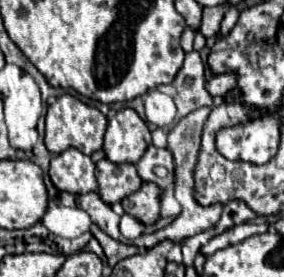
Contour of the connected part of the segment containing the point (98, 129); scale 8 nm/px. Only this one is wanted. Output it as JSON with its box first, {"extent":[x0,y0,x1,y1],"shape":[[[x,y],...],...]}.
{"extent":[45,94,107,156],"shape":[[[71,94],[59,96],[49,108],[47,108],[47,126],[45,126],[45,146],[47,150],[57,156],[67,148],[77,148],[83,154],[93,154],[95,150],[101,150],[103,146],[103,134],[107,128],[107,118],[93,106],[83,104],[79,98]]]}

